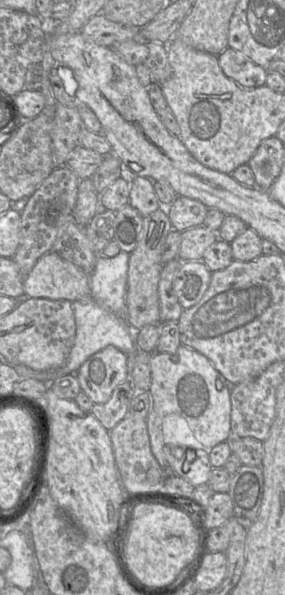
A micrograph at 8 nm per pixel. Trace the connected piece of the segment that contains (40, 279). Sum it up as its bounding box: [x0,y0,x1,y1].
[24,251,91,300]

